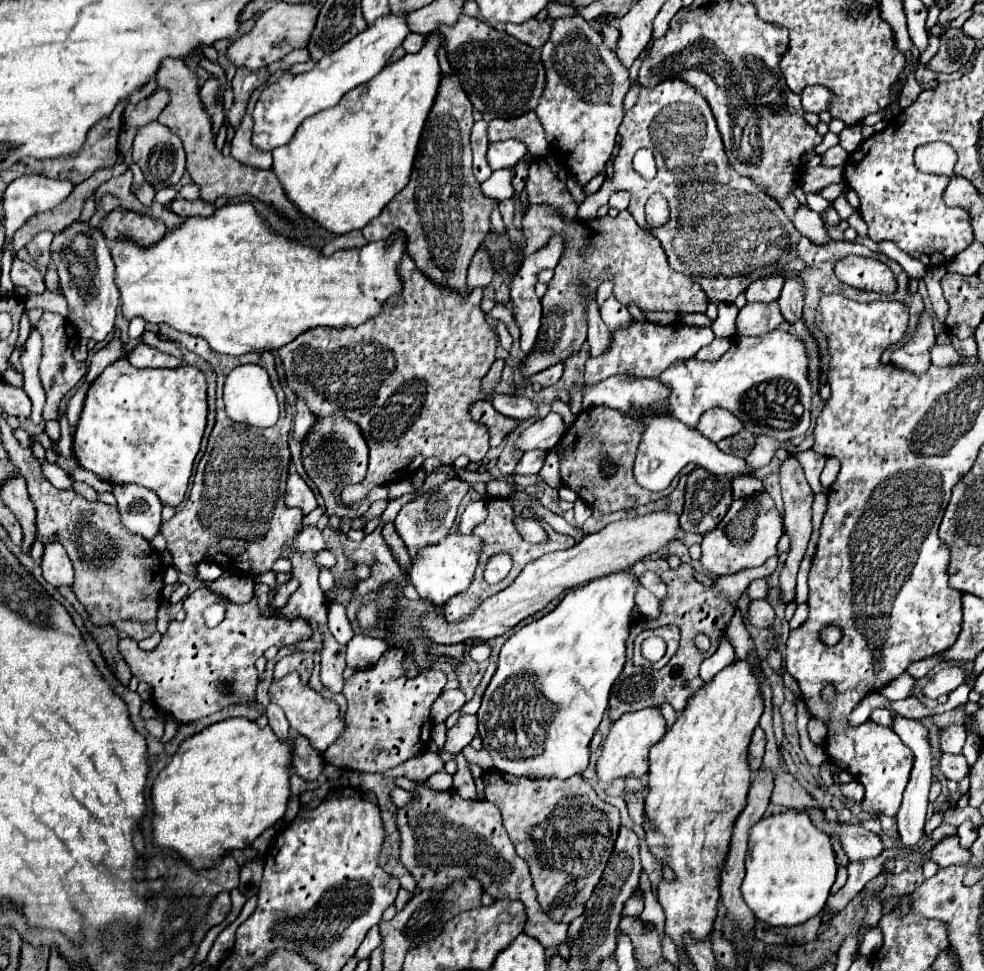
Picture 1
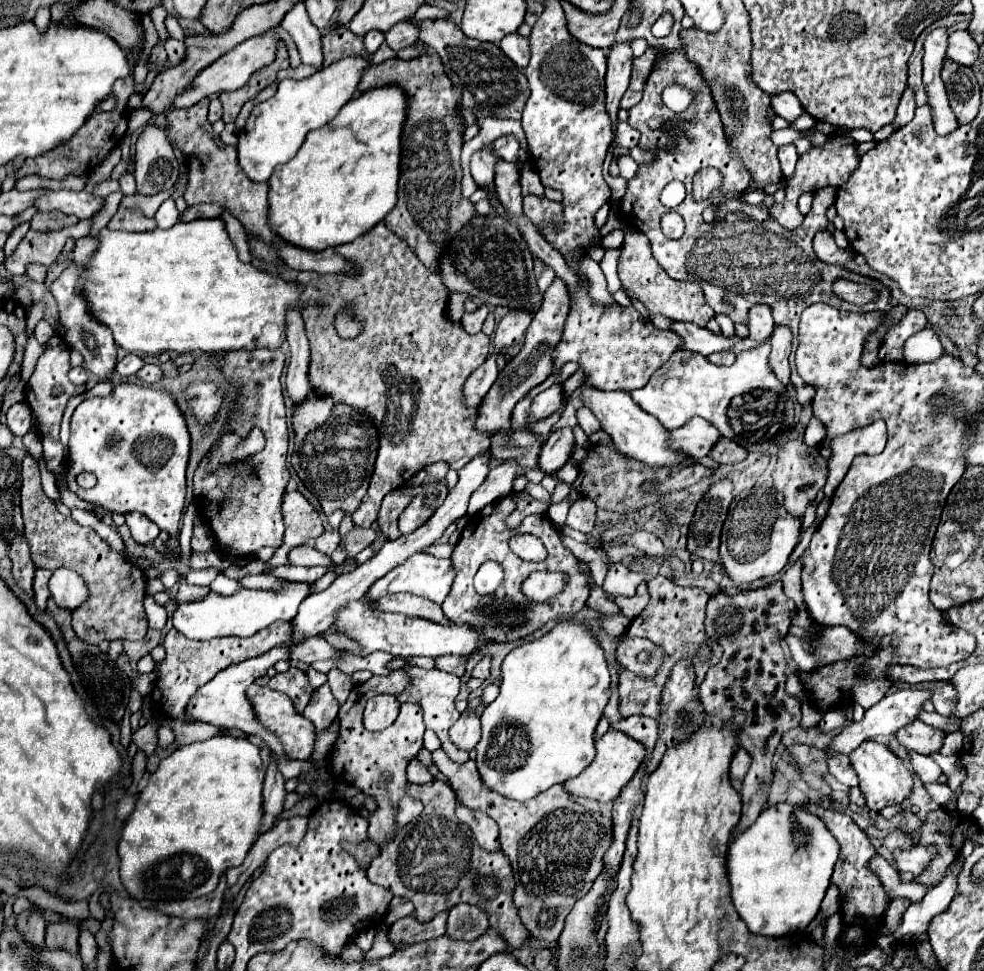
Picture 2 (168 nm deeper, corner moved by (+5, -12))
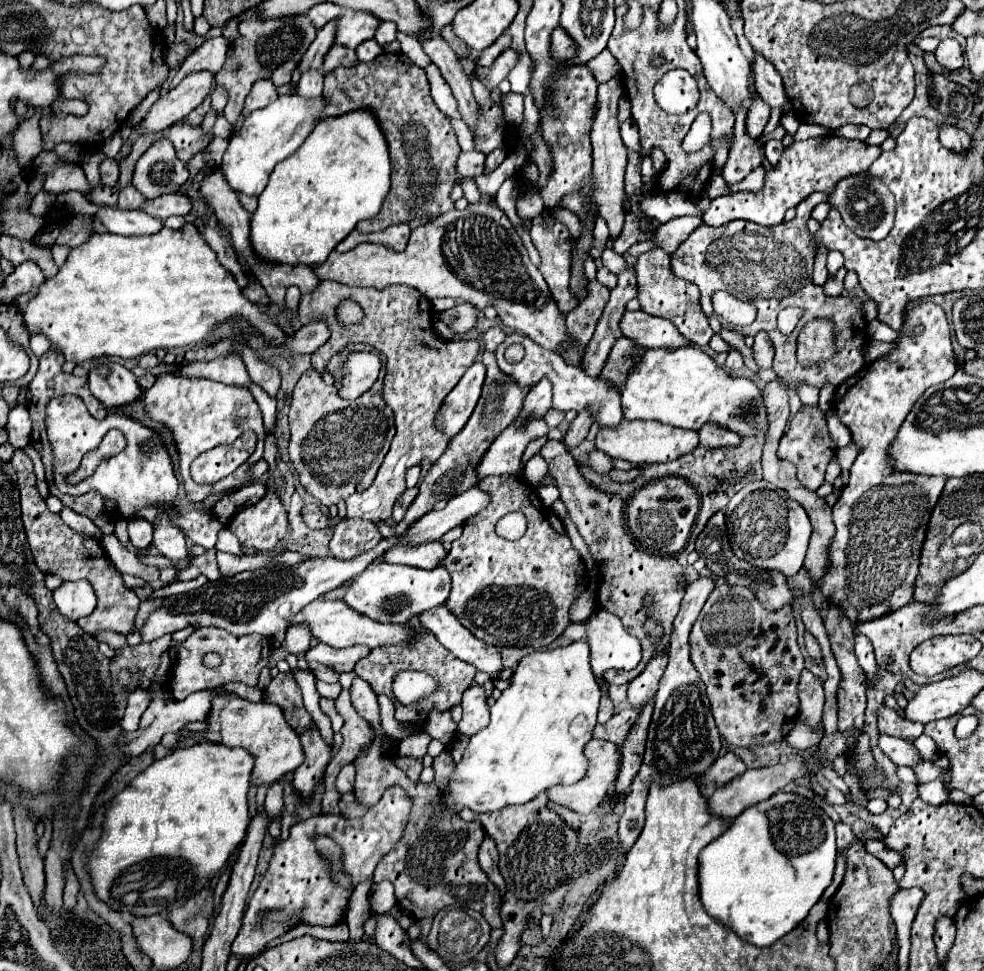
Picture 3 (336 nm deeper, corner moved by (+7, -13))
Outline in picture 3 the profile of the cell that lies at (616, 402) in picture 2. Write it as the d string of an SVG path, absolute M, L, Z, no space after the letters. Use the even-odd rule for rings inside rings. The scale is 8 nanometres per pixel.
M511 334L505 338L505 342L497 348L495 352L499 368L513 376L519 384L529 384L535 386L541 376L547 376L553 382L553 408L557 410L575 410L581 412L583 408L591 408L591 416L595 416L595 424L599 428L617 428L623 422L623 408L621 408L621 400L619 400L619 388L611 388L611 384L607 384L605 380L599 378L589 378L579 366L569 366L563 362L563 358L555 352L547 352L545 348L539 348L539 344L535 344L533 340L529 340L527 336L521 334ZM521 342L525 348L525 358L519 364L509 364L505 360L505 350L515 344Z

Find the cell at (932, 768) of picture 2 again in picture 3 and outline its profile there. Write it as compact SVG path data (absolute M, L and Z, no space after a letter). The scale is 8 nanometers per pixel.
M879 736L879 748L897 764L897 766L907 766L907 768L915 768L921 762L919 750L909 742L909 740L901 740L901 738L893 738L893 736Z

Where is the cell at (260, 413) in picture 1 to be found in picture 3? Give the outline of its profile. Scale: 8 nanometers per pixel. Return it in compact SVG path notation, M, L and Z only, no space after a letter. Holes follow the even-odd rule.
M161 374L161 376L157 376L155 384L147 390L147 394L145 394L145 404L147 404L149 416L151 416L153 420L157 420L157 422L163 422L163 424L173 432L173 436L175 436L175 442L177 442L177 448L179 448L179 456L181 456L181 462L179 462L179 464L181 464L183 484L185 484L185 490L187 490L187 498L189 498L191 502L205 500L209 494L225 494L225 492L229 492L229 490L233 490L233 488L241 488L241 486L247 482L247 474L245 474L245 472L250 469L253 462L257 462L257 460L263 458L263 438L265 438L267 430L265 430L265 426L263 426L263 418L261 418L261 410L259 410L257 402L253 400L251 392L249 392L247 388L243 388L243 386L227 386L227 384L213 382L213 380L189 380L189 378L183 378L181 374ZM245 430L253 430L253 432L257 434L257 445L248 461L239 466L233 474L221 478L219 482L203 484L203 486L201 486L201 484L195 484L193 478L191 478L191 472L189 472L191 462L193 462L199 454L203 454L203 452L207 452L207 450L219 446L219 444L231 444L231 442L235 442Z

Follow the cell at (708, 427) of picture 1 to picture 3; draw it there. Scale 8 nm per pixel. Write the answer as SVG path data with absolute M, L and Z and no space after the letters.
M623 420L619 428L601 428L595 438L597 450L603 450L607 456L621 458L633 464L655 464L655 462L671 462L687 452L693 452L699 446L697 430L671 428L661 422L645 422L645 420Z

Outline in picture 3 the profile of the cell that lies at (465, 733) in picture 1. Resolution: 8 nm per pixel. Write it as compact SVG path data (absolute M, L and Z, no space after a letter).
M471 686L463 694L463 718L457 724L459 734L463 736L473 736L479 732L485 724L489 724L489 706L487 706L487 696L483 692L483 686Z

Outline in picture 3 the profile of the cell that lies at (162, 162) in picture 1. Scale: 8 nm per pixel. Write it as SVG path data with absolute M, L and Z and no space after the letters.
M161 140L153 144L139 160L133 172L133 184L145 198L173 194L189 178L189 170L175 156L173 144Z

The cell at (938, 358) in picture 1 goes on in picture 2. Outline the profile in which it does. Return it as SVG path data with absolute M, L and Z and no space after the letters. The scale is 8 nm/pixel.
M923 329L905 341L903 357L907 363L927 363L937 359L937 355L943 355L943 347L937 335L929 329Z

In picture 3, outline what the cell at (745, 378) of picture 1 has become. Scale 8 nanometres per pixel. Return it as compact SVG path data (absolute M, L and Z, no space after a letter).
M687 346L675 352L667 350L647 350L643 354L643 364L637 368L625 382L621 392L623 414L627 420L657 420L663 424L671 424L677 428L693 428L701 430L703 424L715 424L727 428L739 436L759 436L767 432L767 408L763 408L763 396L757 384L749 378L739 378L729 374L723 366L719 366L711 356L701 352L699 348Z

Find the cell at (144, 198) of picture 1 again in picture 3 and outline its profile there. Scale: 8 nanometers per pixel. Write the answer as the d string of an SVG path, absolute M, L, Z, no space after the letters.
M105 158L101 162L101 182L105 186L113 188L117 184L117 180L119 180L119 164L117 164L117 160L115 158Z

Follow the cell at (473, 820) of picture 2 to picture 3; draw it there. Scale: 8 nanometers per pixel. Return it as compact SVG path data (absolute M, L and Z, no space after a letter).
M485 836L485 838L483 838L483 844L479 846L479 864L481 864L481 868L487 872L489 880L491 880L491 882L501 890L501 894L503 894L503 892L505 892L505 880L503 880L499 868L497 868L497 860L499 860L499 856L497 856L495 842L491 840L491 836Z

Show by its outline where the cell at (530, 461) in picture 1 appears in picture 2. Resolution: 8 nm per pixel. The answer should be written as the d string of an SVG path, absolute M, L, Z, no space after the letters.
M557 429L557 431L553 431L549 435L545 447L541 449L541 455L539 455L541 471L551 475L553 471L561 469L571 457L573 445L575 445L573 429Z

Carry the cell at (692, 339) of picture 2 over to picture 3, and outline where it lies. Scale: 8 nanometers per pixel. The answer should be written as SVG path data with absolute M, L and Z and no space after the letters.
M625 312L621 318L621 330L625 338L635 340L643 348L685 348L691 346L691 342L677 332L675 324L671 324L665 318L649 316L647 312Z

